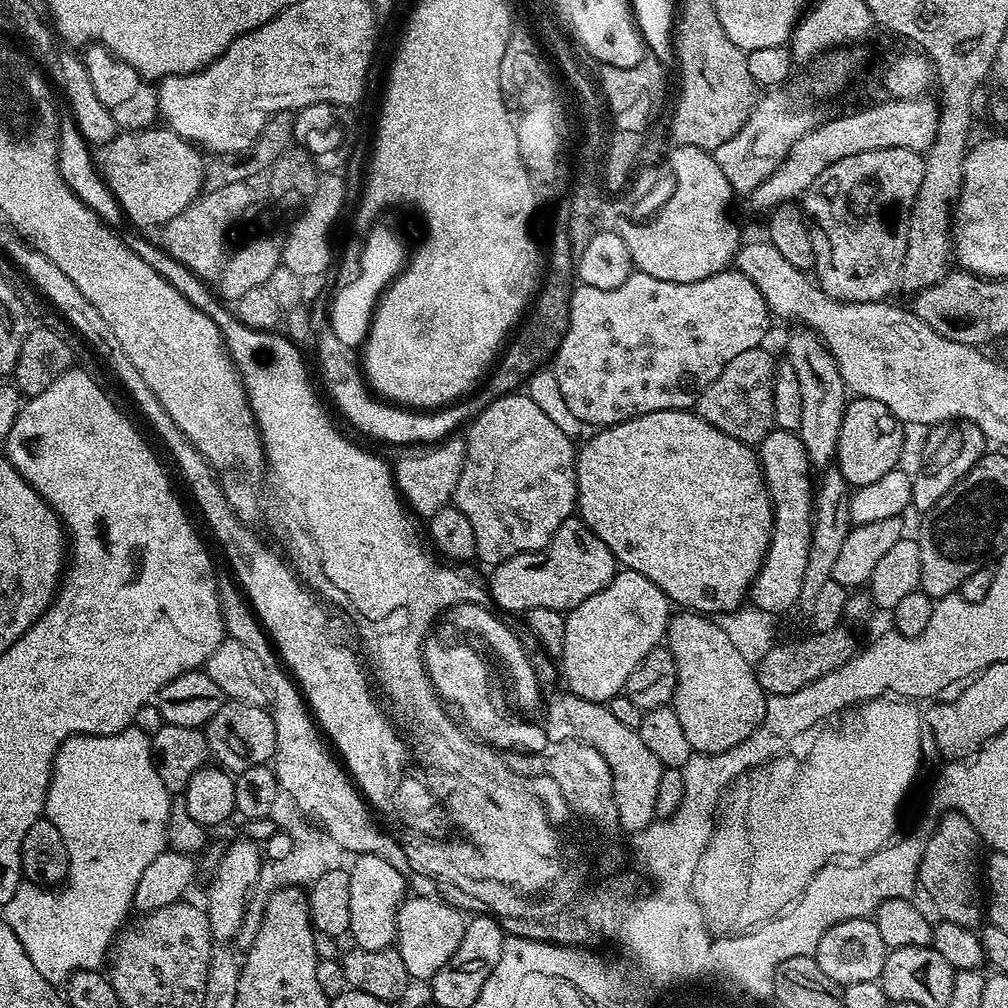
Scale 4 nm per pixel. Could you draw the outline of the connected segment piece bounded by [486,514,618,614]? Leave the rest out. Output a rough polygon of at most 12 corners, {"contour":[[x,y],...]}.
{"contour":[[579,515],[542,551],[495,565],[501,613],[567,614],[617,571]]}

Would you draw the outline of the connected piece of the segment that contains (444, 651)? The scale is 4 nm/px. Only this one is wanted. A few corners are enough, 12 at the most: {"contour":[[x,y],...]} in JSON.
{"contour":[[429,639],[437,695],[490,748],[543,755],[550,737],[508,715],[470,646]]}

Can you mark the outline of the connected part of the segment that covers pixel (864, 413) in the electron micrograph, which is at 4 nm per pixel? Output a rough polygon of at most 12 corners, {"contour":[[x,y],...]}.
{"contour":[[849,399],[834,459],[853,489],[897,468],[905,425]]}

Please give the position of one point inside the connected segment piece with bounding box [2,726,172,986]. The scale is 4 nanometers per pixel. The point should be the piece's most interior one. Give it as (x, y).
(105, 796)

